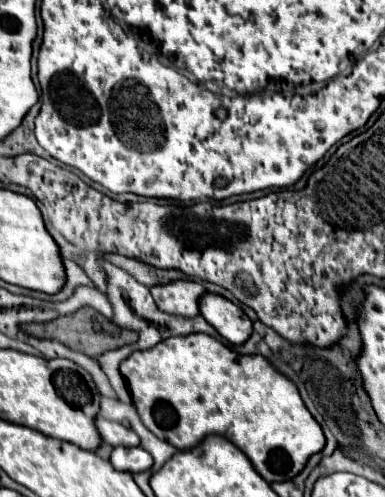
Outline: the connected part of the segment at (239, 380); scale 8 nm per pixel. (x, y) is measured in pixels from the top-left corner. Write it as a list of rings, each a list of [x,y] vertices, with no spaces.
[[[192,333],[188,337],[172,337],[146,351],[134,351],[122,361],[120,373],[126,379],[134,407],[142,423],[160,439],[172,443],[176,449],[196,447],[206,435],[222,435],[230,439],[246,457],[254,469],[268,481],[286,481],[296,477],[310,455],[318,453],[326,445],[326,437],[318,421],[306,409],[296,385],[280,375],[264,357],[242,357],[222,345],[218,339]]]

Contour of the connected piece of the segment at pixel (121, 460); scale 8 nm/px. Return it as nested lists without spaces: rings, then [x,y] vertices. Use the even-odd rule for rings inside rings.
[[[116,447],[110,455],[110,463],[118,471],[136,473],[136,471],[150,469],[154,461],[152,461],[152,455],[142,447]]]

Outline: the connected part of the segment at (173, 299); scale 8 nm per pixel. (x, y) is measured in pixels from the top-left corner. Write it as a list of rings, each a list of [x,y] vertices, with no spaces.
[[[174,281],[170,285],[152,287],[152,297],[160,309],[180,317],[200,315],[200,297],[206,289],[194,281]]]

